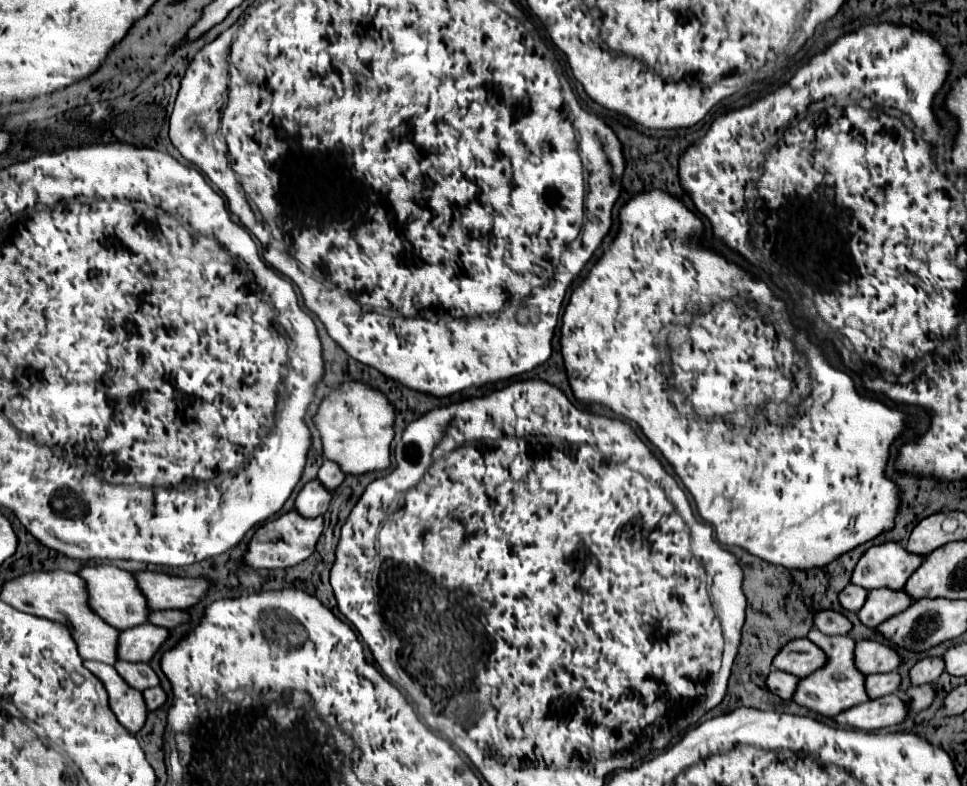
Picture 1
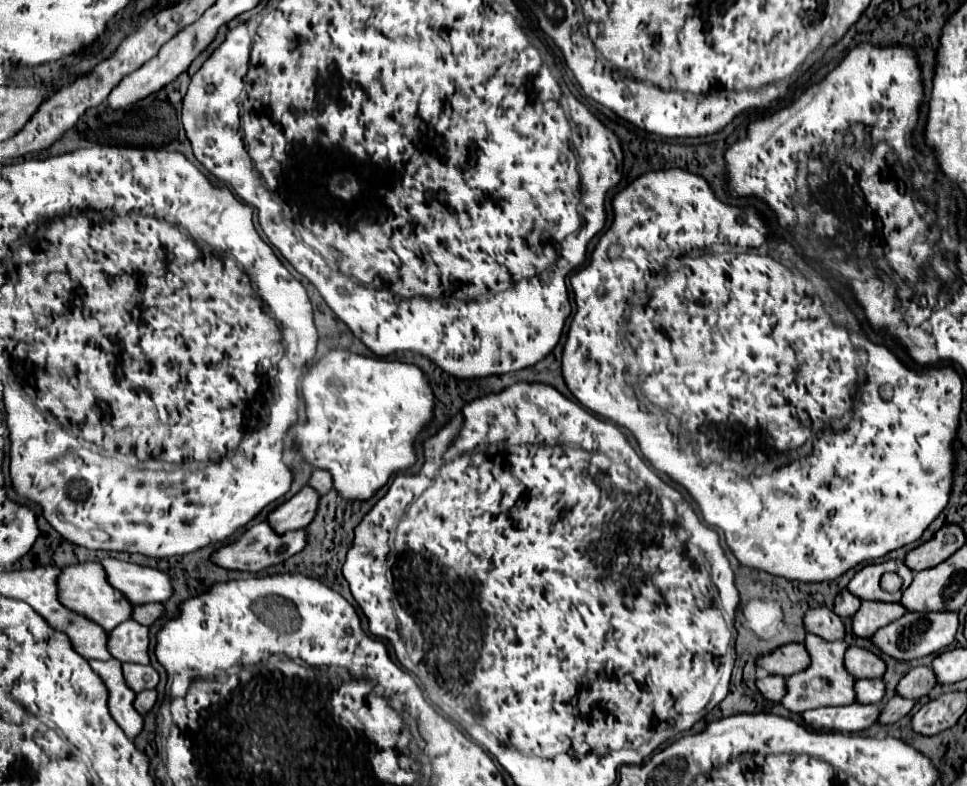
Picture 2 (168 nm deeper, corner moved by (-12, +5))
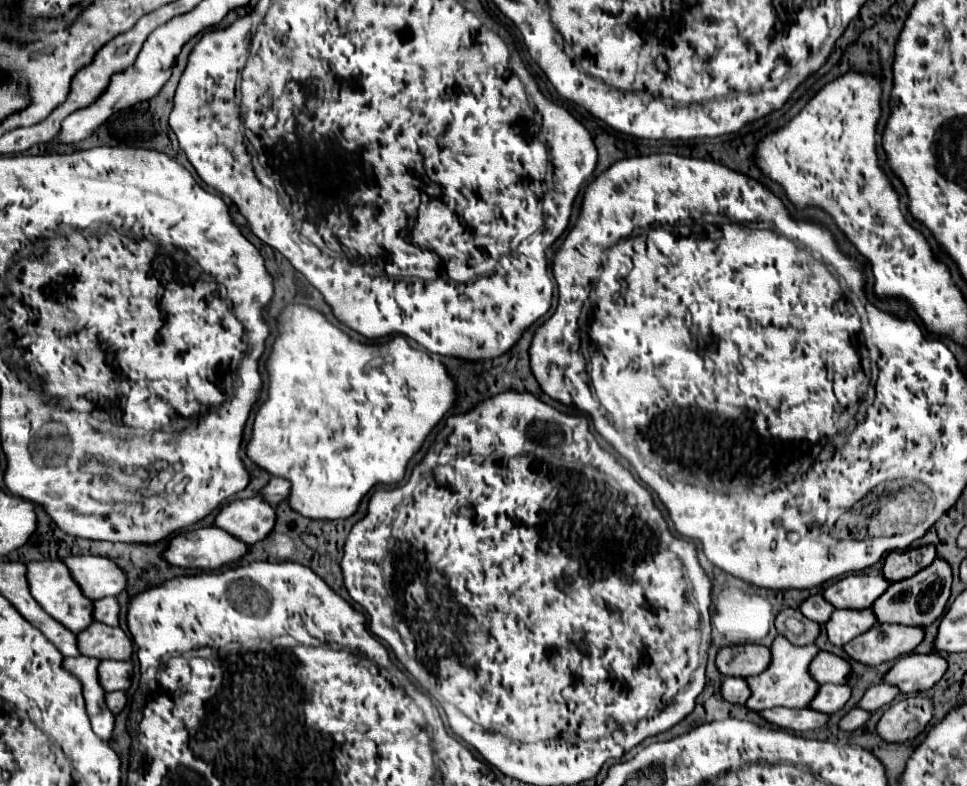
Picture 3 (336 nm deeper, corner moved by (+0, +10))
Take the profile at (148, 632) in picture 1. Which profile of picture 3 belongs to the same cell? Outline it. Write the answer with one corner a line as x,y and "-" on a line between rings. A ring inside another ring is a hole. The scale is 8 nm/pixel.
94,622
94,624
90,624
90,628
86,628
78,634
78,648
82,654
98,658
98,660
130,660
132,652
134,652
132,640
126,636
126,632
122,628
112,628
102,622

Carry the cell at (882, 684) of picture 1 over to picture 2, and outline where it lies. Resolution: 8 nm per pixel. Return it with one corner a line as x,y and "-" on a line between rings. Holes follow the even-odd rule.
860,679
854,683
856,703
860,705
876,705
884,697
884,681
882,679

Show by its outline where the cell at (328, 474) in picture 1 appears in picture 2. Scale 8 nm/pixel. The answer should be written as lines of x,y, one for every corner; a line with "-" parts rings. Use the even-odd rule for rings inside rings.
314,471
308,479
308,485
318,491
320,495
326,495
330,491
330,475
328,471

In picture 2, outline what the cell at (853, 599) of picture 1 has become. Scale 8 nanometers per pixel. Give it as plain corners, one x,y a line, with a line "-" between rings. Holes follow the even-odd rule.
844,589
834,601
834,613
838,613
838,617
842,617
842,619
848,619
858,611
860,603
862,601
858,601
858,597
850,597
850,593
846,593
846,589

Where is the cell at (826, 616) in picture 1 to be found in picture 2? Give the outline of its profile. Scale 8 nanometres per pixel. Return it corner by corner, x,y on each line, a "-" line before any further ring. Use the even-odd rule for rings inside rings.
826,607
810,609
804,615
804,629
808,633
814,633
814,635
822,637
824,641
844,639
844,623
842,623
842,619
836,613
832,613
832,609
826,609

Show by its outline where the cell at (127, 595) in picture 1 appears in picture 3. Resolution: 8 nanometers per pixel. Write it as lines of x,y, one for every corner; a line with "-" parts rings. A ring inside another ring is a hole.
38,560
38,562
28,562
28,584
30,584
30,592
36,598
36,602
40,602
40,606
60,624
64,624
66,628
70,628
72,632
82,632
86,630
92,622
94,622
94,606
92,600
88,596
84,596
82,588
76,584
76,580
72,578
68,566
62,560

